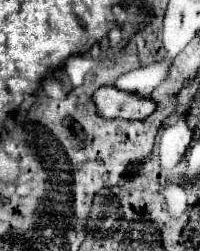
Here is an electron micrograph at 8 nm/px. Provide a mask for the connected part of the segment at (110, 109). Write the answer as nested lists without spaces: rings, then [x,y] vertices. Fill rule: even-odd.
[[[100,87],[92,95],[92,103],[96,113],[104,119],[146,119],[156,103],[152,99],[144,99],[126,91],[118,91],[114,87]]]

